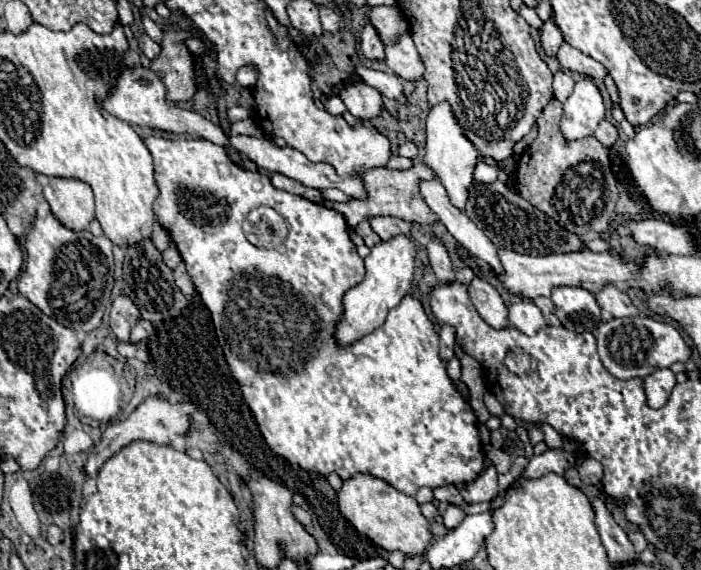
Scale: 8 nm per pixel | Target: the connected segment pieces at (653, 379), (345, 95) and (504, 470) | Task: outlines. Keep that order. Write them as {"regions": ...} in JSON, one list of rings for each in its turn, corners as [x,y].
{"regions":[[[[658,368],[650,376],[646,376],[644,382],[646,382],[648,404],[652,408],[660,408],[662,404],[666,404],[668,392],[672,392],[672,388],[676,384],[676,378],[674,378],[674,372],[670,368]]],[[[358,80],[354,84],[346,84],[340,92],[340,98],[346,104],[348,112],[358,120],[378,118],[384,110],[382,94],[362,80]]],[[[486,446],[484,450],[486,450],[486,456],[490,458],[490,462],[496,466],[496,470],[500,474],[508,474],[508,470],[512,466],[512,456],[508,452],[504,452],[504,450],[494,448],[494,446]]]]}

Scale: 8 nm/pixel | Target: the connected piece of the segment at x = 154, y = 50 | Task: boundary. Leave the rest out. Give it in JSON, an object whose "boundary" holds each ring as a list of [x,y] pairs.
{"boundary":[[[142,34],[142,36],[138,38],[138,44],[140,44],[140,50],[144,52],[144,56],[146,56],[148,60],[154,60],[154,58],[160,54],[160,46],[158,46],[156,42],[152,42],[146,34]]]}

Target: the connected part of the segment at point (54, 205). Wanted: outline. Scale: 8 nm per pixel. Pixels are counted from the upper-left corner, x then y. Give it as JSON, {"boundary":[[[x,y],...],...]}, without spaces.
{"boundary":[[[52,176],[44,188],[44,196],[52,214],[72,230],[86,230],[94,220],[94,194],[92,188],[76,178]]]}

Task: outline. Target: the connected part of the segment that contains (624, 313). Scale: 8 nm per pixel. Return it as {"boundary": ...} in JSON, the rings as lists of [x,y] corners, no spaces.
{"boundary":[[[612,286],[598,292],[596,300],[601,308],[601,322],[612,318],[634,317],[638,314],[638,308],[632,304],[630,296]]]}

